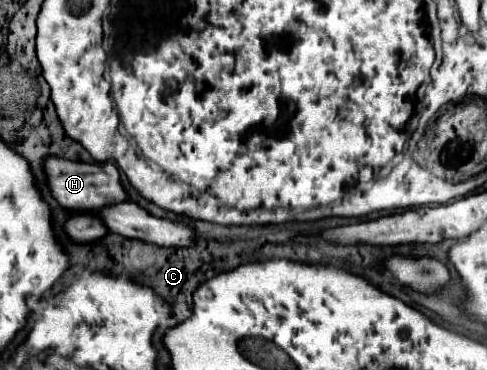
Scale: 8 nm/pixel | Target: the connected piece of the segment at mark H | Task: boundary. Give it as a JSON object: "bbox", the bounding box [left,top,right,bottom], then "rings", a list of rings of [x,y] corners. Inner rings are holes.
{"bbox":[46,157,128,211],"rings":[[[48,157],[46,175],[52,197],[72,211],[96,211],[114,203],[128,201],[128,191],[122,187],[120,173],[112,163],[78,163],[60,157]]]}

